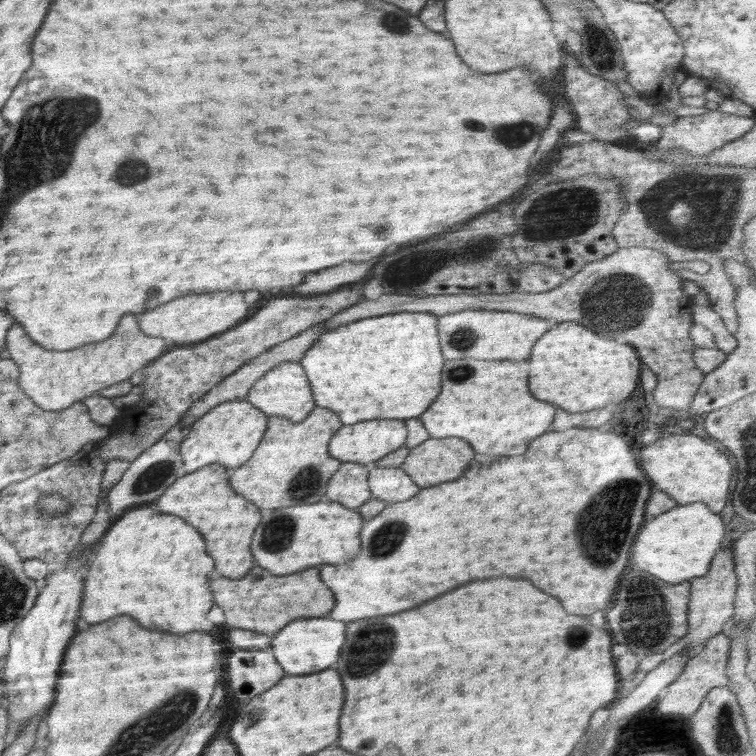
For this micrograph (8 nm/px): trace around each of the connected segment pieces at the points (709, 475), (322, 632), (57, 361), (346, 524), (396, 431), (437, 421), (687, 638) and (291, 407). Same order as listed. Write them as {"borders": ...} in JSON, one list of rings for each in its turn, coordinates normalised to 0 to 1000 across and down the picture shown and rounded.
{"borders":[[[[894,570],[849,593],[847,614],[868,646],[889,656],[897,668],[931,664],[940,676],[951,679],[963,667],[968,614],[946,583]]],[[[440,817],[392,820],[372,831],[370,836],[362,841],[358,860],[378,894],[415,892],[442,882],[439,878],[444,878],[444,873],[450,870],[450,857],[458,847],[455,833],[458,833],[458,825],[444,823]]],[[[167,414],[148,444],[140,450],[86,464],[61,462],[45,454],[34,435],[19,427],[8,442],[8,460],[13,475],[22,480],[28,492],[25,507],[30,519],[57,542],[74,545],[124,524],[147,509],[171,504],[177,492],[185,492],[220,464],[218,451],[208,444],[192,443],[183,433],[183,423],[177,414]]],[[[423,661],[405,669],[386,669],[347,677],[347,690],[333,714],[333,733],[341,749],[360,759],[389,759],[421,746],[450,746],[476,733],[476,701],[483,690],[468,673],[442,663]]],[[[492,554],[472,558],[467,562],[452,562],[439,577],[434,598],[439,606],[451,608],[455,612],[472,611],[493,618],[503,606],[534,589],[538,578],[536,557],[526,554]]],[[[624,474],[611,476],[593,476],[585,489],[585,519],[574,534],[566,537],[554,554],[563,566],[569,579],[593,579],[606,577],[622,585],[622,590],[635,601],[664,601],[664,603],[685,603],[693,601],[701,582],[712,579],[725,569],[730,561],[738,540],[722,532],[709,529],[698,519],[698,497],[701,497],[701,479],[638,479]]],[[[958,722],[944,734],[939,757],[926,765],[914,765],[913,794],[910,794],[910,836],[902,843],[905,856],[898,861],[913,861],[913,868],[929,860],[937,845],[955,836],[956,825],[971,813],[971,792],[975,782],[975,762],[971,757],[971,729]]],[[[378,478],[360,485],[352,496],[348,496],[336,511],[323,530],[331,532],[354,550],[381,552],[386,558],[399,558],[418,538],[414,520],[409,507],[409,496],[405,496],[402,485],[396,479]]]]}

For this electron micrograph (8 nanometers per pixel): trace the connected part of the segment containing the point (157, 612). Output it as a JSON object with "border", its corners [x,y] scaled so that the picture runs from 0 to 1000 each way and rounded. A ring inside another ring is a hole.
{"border":[[[201,664],[173,672],[144,697],[126,721],[114,759],[107,820],[111,829],[116,829],[151,817],[153,812],[177,812],[177,807],[183,807],[196,815],[177,817],[183,817],[183,823],[198,833],[217,833],[228,839],[278,833],[280,824],[272,820],[272,812],[283,802],[283,794],[275,775],[275,757],[283,751],[283,741],[272,733],[270,710],[257,696],[230,680],[205,675]]]}

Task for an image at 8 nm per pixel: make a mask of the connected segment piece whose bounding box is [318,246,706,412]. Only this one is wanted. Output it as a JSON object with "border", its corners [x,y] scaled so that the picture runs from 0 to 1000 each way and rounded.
{"border":[[[856,325],[852,327],[833,327],[833,328],[827,328],[827,329],[817,329],[815,333],[802,337],[799,341],[795,343],[788,343],[786,347],[779,347],[778,349],[772,351],[770,353],[770,357],[767,360],[763,360],[759,362],[759,365],[747,369],[747,372],[741,376],[741,378],[725,384],[722,386],[713,386],[713,388],[696,388],[696,386],[677,386],[677,388],[667,388],[665,390],[660,389],[630,389],[630,392],[624,390],[616,390],[614,388],[606,390],[606,389],[593,389],[593,390],[511,390],[505,389],[501,392],[501,394],[497,394],[497,397],[487,397],[487,396],[480,396],[474,398],[474,401],[458,407],[452,409],[452,411],[444,414],[442,418],[431,422],[430,425],[426,425],[422,431],[426,431],[426,437],[439,437],[443,434],[447,434],[448,431],[455,431],[459,429],[463,429],[464,426],[471,426],[475,423],[479,423],[480,421],[492,421],[497,418],[505,418],[509,415],[524,415],[528,413],[544,413],[544,414],[571,414],[575,415],[577,418],[585,418],[586,415],[593,414],[602,414],[603,411],[610,411],[611,409],[616,407],[632,407],[632,409],[646,409],[646,410],[656,410],[656,411],[675,411],[675,413],[683,413],[683,414],[690,414],[690,415],[698,415],[704,417],[706,419],[712,421],[718,421],[724,422],[725,426],[728,423],[733,423],[735,427],[741,429],[742,426],[749,426],[749,425],[759,425],[763,426],[765,429],[769,429],[770,431],[778,434],[778,437],[783,435],[783,438],[791,440],[791,442],[802,442],[804,447],[812,447],[812,450],[817,450],[817,452],[831,452],[831,455],[837,456],[837,459],[841,462],[841,466],[844,467],[844,472],[847,472],[847,476],[849,481],[852,481],[852,487],[858,488],[868,499],[869,499],[869,511],[862,516],[862,521],[865,522],[865,529],[873,538],[878,540],[890,540],[894,541],[897,545],[910,545],[910,538],[913,538],[911,533],[915,532],[915,526],[921,522],[921,517],[925,515],[927,511],[927,507],[931,504],[931,500],[934,496],[931,496],[923,485],[921,485],[921,480],[918,480],[918,472],[915,472],[915,463],[918,463],[919,455],[915,452],[915,448],[913,447],[911,439],[913,435],[915,434],[917,426],[915,426],[915,399],[914,399],[914,393],[910,393],[907,388],[902,385],[902,372],[899,372],[899,364],[894,358],[889,358],[885,353],[884,349],[886,349],[886,340],[884,337],[862,331],[857,328]]]}

